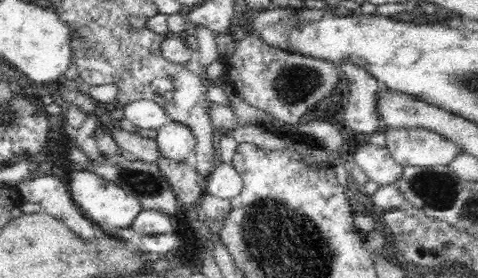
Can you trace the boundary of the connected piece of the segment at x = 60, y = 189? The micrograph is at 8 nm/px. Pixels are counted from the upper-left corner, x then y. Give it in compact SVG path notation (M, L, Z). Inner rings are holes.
M48 174L28 177L17 185L24 202L40 204L45 213L63 221L82 237L98 237L105 232L97 223L82 215L64 177Z

